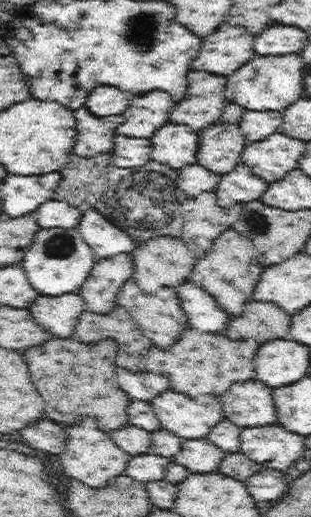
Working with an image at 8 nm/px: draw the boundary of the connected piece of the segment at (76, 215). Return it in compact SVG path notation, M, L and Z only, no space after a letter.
M55 200L43 203L36 211L36 218L40 229L75 229L81 223L83 211L80 208L68 203Z

